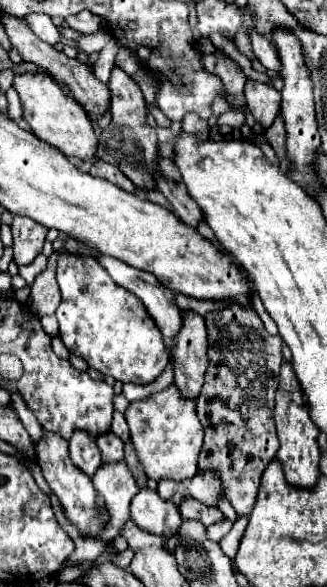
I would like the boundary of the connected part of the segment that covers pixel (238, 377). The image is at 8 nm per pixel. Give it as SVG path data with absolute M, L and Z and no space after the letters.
M230 303L230 307L212 311L206 317L208 329L208 371L202 393L196 399L198 419L204 427L204 445L198 457L200 469L216 469L224 483L226 499L232 503L238 515L250 515L256 503L256 493L260 485L262 471L274 459L278 451L278 437L274 427L274 395L278 389L278 375L282 367L280 343L282 337L272 337L266 333L262 319L250 305Z

